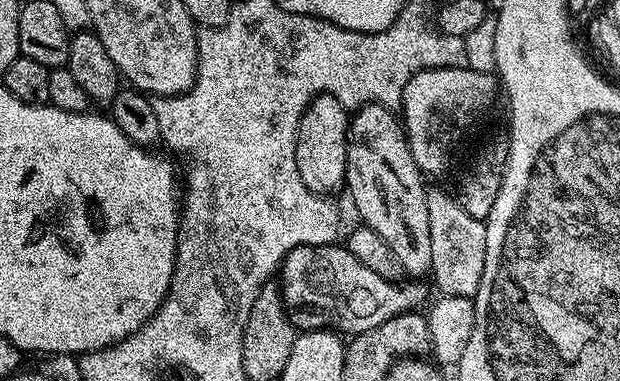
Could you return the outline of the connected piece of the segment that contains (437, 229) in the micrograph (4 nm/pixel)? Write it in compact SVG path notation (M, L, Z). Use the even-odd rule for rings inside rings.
M430 189L427 193L427 216L431 220L431 279L444 296L473 298L479 292L479 280L483 280L483 264L487 264L487 232L485 222L471 216L456 197L441 190Z

